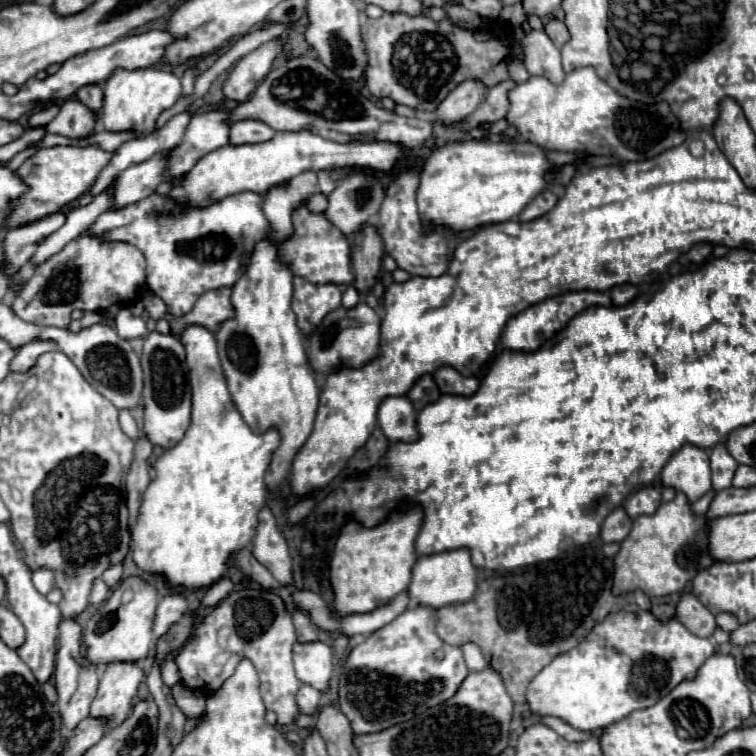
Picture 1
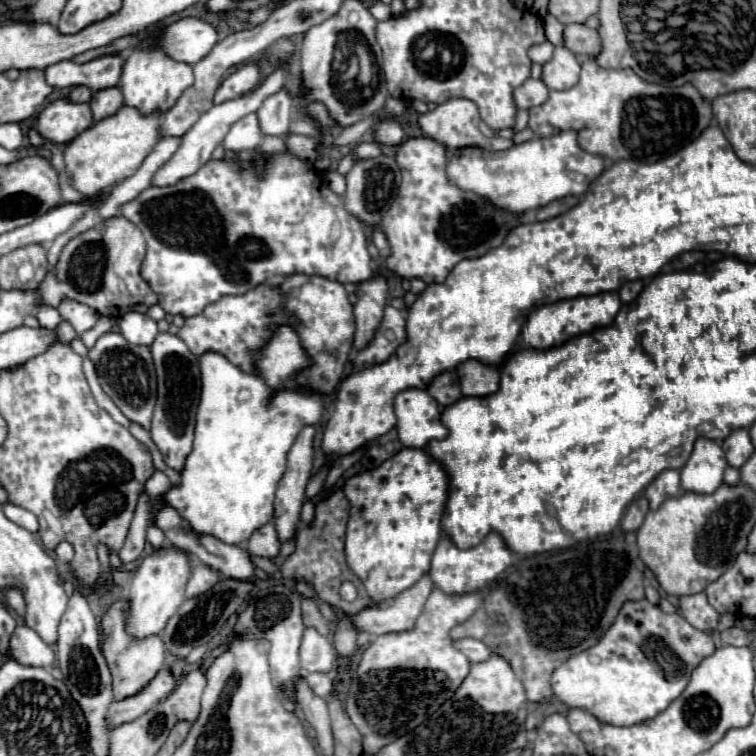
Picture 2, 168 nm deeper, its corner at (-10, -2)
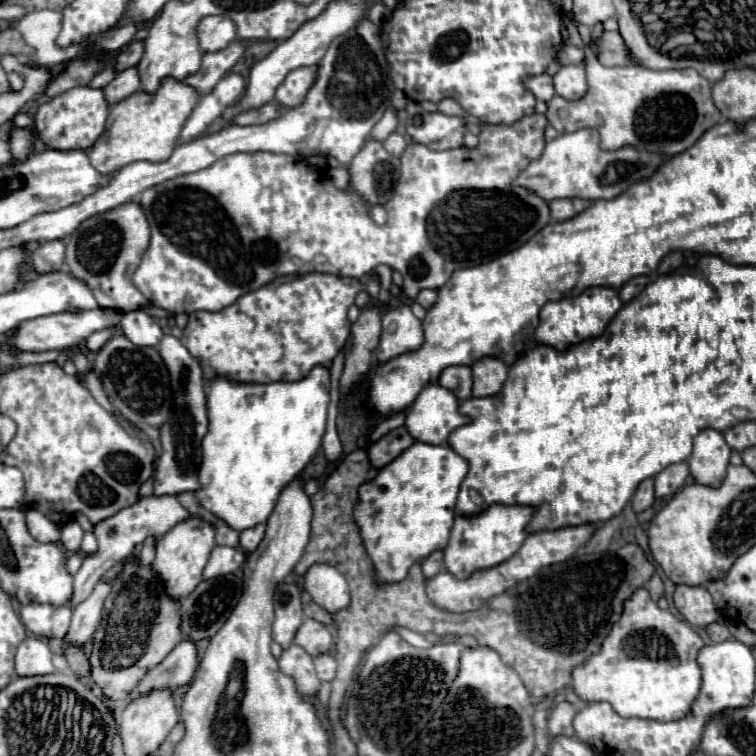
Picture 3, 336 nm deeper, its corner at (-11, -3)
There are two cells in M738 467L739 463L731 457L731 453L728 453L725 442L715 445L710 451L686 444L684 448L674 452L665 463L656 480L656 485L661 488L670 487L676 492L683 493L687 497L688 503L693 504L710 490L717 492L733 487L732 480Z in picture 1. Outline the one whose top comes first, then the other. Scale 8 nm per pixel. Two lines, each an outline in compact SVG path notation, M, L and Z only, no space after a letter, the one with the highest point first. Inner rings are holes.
M720 442L708 451L711 471L711 485L715 492L729 489L739 463L728 453L725 442Z
M684 445L665 463L656 485L670 487L683 493L689 504L695 503L712 490L708 451L695 445Z

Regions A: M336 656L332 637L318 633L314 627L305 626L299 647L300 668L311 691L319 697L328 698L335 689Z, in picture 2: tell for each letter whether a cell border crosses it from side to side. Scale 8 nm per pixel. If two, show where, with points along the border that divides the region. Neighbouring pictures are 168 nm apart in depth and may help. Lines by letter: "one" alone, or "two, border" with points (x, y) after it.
A: two, border (305, 673), (312, 671), (330, 671), (333, 673)

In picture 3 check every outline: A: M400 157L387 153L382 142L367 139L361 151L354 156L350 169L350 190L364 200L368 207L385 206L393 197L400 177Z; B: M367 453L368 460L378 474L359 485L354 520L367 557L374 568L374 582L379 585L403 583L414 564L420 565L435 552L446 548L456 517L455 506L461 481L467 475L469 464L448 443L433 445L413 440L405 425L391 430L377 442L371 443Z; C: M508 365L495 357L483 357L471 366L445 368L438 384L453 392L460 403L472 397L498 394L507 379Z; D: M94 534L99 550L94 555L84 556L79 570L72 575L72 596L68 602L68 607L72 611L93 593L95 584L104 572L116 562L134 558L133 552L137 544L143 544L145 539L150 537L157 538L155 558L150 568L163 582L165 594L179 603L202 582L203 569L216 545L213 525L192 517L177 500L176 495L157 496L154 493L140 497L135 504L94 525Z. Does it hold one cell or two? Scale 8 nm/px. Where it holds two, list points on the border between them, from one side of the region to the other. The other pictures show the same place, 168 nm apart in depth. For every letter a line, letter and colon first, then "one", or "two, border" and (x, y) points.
A: one
B: two, border (416, 441), (396, 456), (377, 470)
C: two, border (471, 367), (471, 382), (472, 396)
D: two, border (190, 515), (187, 519), (175, 524), (165, 534), (157, 538)

